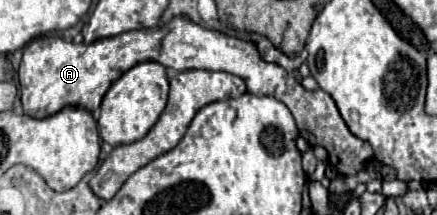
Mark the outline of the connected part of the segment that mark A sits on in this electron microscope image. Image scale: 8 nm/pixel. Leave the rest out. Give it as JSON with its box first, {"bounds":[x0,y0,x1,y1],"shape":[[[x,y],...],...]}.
{"bounds":[17,16,373,176],"shape":[[[185,16],[173,18],[169,24],[161,28],[143,28],[123,32],[113,38],[103,38],[93,44],[73,44],[61,38],[37,38],[27,44],[23,50],[21,66],[17,70],[21,84],[21,104],[23,112],[31,118],[47,118],[63,110],[65,106],[77,106],[83,110],[97,110],[109,86],[129,68],[139,62],[159,62],[165,68],[173,68],[177,72],[189,68],[205,68],[205,70],[221,70],[233,76],[239,76],[247,84],[247,92],[255,96],[271,96],[283,102],[295,118],[299,134],[311,146],[323,146],[329,152],[329,162],[339,174],[353,176],[363,170],[373,158],[373,148],[359,140],[347,124],[343,122],[333,98],[323,90],[305,90],[293,76],[285,74],[281,66],[273,66],[257,54],[253,42],[245,42],[239,38],[225,36],[215,30],[201,28],[199,24],[189,22]]]}

